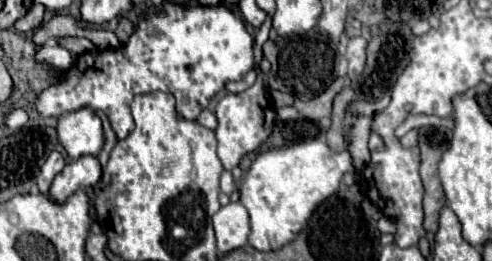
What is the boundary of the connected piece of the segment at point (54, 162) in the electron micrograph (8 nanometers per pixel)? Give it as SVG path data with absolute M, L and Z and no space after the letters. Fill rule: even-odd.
M53 151L53 153L47 157L47 161L43 163L43 167L41 167L41 171L39 171L39 177L37 177L37 185L39 185L39 191L41 191L43 195L49 191L53 177L55 177L63 167L65 167L63 155L61 155L59 151Z

